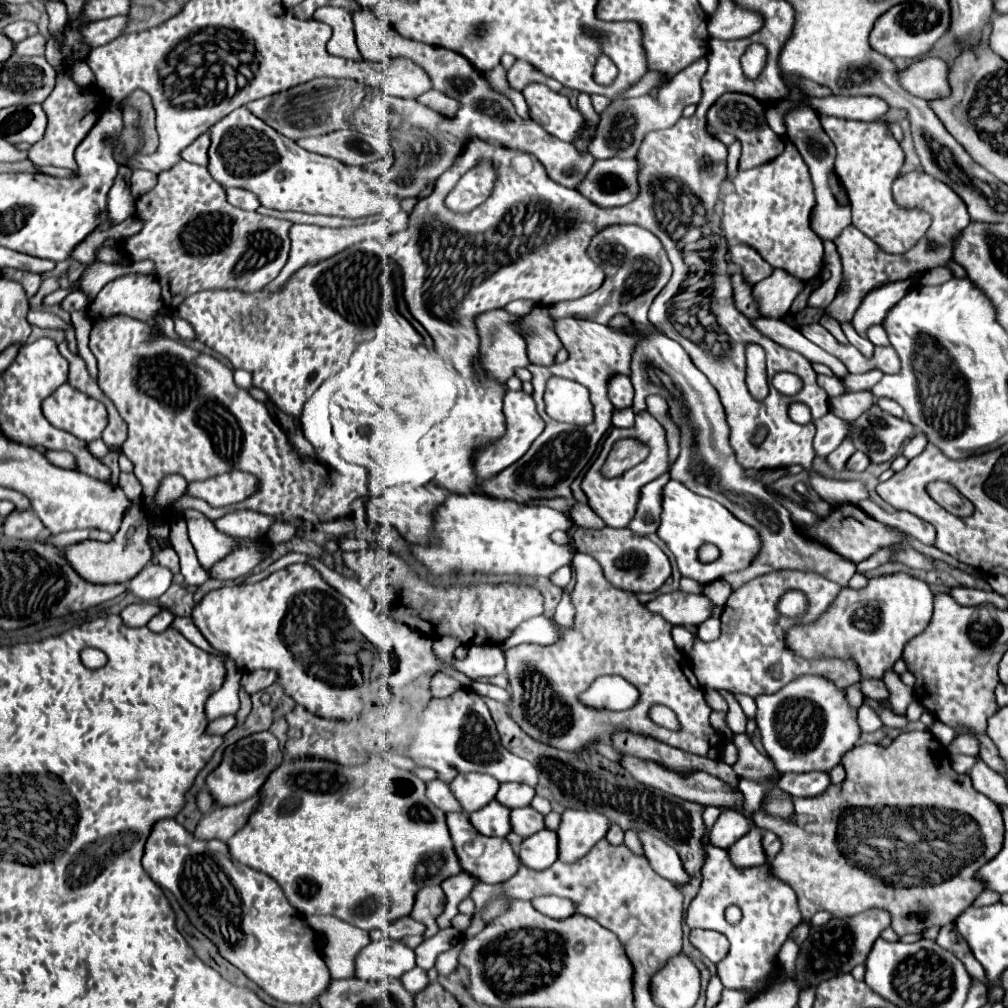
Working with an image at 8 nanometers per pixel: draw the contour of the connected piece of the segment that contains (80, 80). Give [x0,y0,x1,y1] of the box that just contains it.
[72,61,96,87]

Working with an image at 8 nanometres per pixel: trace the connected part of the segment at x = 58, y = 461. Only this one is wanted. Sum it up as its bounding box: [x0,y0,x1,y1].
[46,452,76,470]

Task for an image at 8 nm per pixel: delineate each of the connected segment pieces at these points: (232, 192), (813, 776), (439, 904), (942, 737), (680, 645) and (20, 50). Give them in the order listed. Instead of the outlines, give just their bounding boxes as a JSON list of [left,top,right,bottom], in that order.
[[228,188,260,210],[778,772,830,796],[410,886,444,939],[930,720,958,746],[672,626,694,654],[16,34,46,56]]

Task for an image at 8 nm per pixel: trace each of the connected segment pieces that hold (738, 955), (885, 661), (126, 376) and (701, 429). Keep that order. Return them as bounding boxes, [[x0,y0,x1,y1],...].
[[686,830,802,996],[786,574,934,678],[90,316,356,532],[632,332,856,590]]

